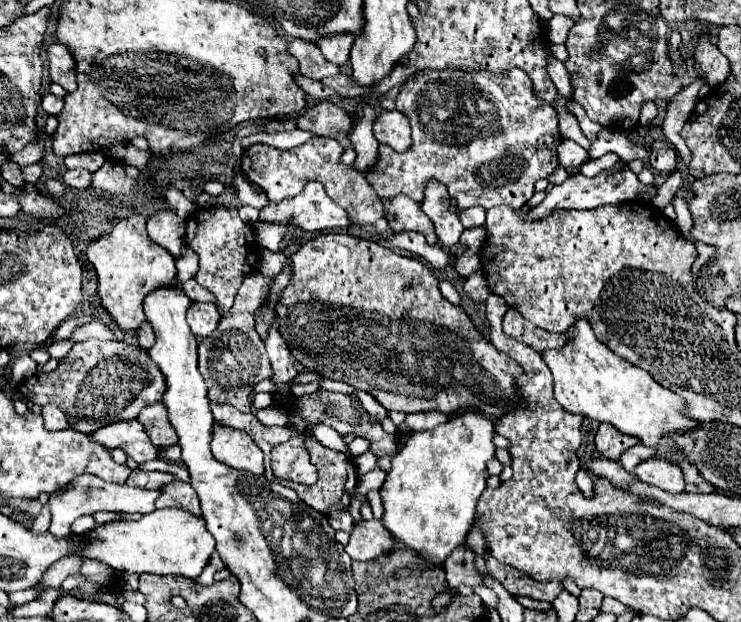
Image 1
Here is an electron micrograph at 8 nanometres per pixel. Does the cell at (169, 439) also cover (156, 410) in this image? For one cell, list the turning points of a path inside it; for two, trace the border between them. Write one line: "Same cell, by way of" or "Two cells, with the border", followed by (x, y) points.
Same cell, by way of (164, 425)

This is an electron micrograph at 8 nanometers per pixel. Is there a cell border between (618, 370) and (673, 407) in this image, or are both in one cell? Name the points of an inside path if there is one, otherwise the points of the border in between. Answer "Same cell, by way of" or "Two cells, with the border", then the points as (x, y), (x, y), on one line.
Same cell, by way of (656, 410)

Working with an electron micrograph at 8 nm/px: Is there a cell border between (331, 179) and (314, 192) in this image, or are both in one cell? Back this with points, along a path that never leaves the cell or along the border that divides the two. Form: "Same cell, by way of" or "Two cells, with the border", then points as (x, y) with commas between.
Two cells, with the border (269, 200), (280, 202), (290, 197), (295, 197), (302, 191), (308, 181), (319, 181), (324, 185), (328, 197), (346, 211), (351, 224)

